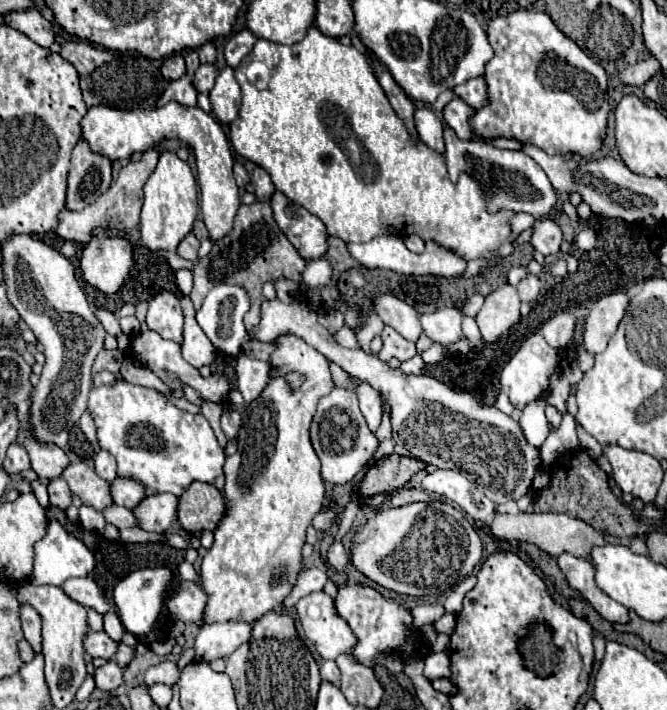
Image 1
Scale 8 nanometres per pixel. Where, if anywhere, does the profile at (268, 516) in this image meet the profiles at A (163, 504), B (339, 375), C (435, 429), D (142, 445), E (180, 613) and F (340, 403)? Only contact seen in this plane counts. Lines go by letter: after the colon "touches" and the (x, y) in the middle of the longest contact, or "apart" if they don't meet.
A: apart
B: touches (330, 374)
C: touches (305, 343)
D: touches (223, 464)
E: touches (205, 604)
F: touches (309, 434)

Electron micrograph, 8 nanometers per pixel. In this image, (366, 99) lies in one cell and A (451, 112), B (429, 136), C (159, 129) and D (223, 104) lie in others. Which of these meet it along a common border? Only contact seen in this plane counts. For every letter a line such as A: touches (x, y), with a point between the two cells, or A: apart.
A: apart
B: touches (429, 146)
C: touches (229, 141)
D: touches (240, 96)

